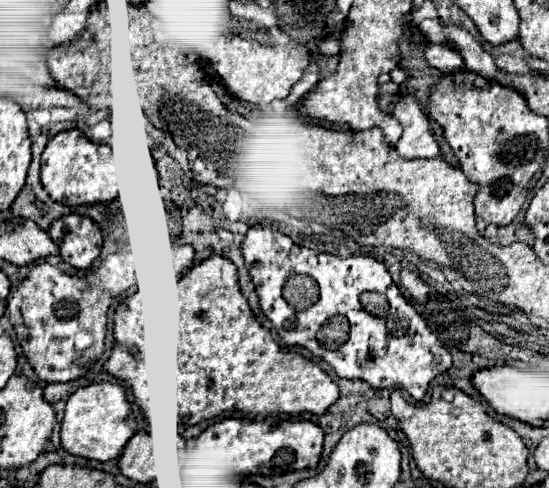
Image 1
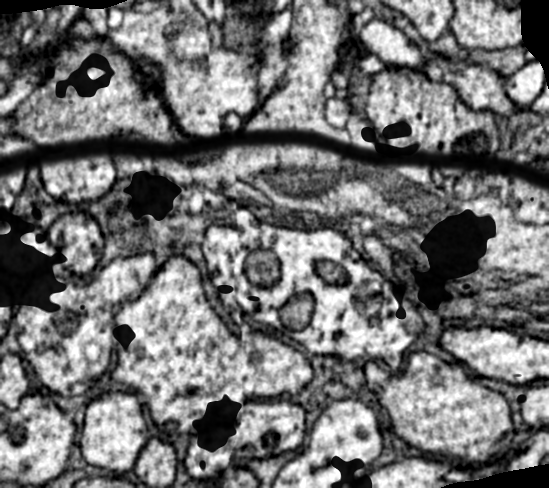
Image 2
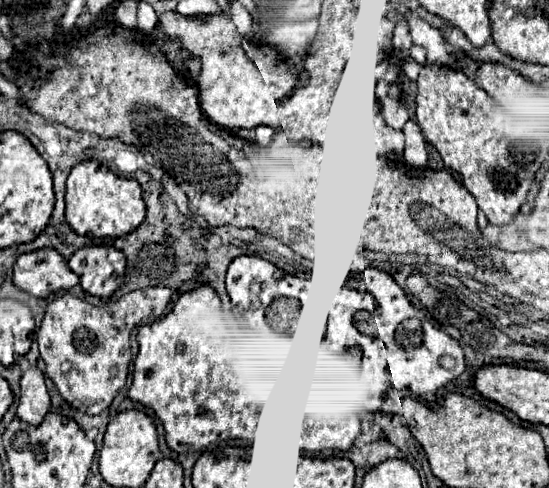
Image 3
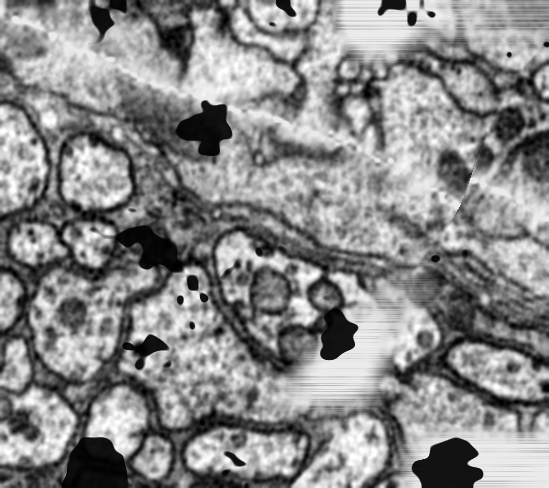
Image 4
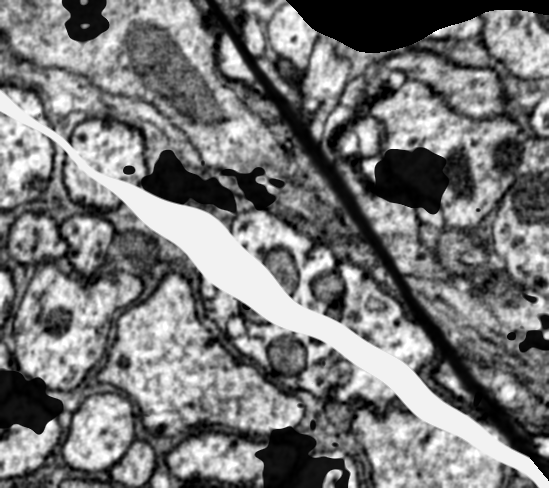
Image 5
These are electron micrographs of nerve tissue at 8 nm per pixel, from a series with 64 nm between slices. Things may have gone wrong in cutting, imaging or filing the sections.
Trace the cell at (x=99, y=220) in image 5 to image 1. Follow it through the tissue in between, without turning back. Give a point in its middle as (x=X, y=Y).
(x=79, y=237)

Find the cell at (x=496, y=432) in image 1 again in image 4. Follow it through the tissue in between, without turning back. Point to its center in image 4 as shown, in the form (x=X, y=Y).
(x=444, y=426)

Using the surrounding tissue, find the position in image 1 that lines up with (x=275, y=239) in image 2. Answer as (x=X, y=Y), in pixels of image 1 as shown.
(x=313, y=259)

